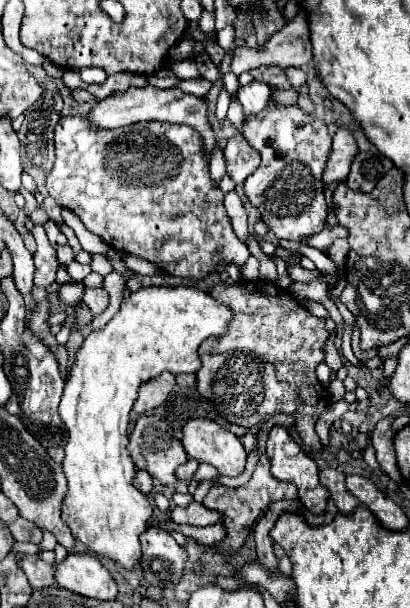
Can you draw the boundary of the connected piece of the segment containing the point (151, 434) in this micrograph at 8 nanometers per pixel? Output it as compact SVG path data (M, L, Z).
M142 415L138 421L136 421L136 427L130 435L130 443L128 443L128 453L134 461L136 467L140 469L146 469L152 479L158 479L162 485L166 487L172 487L176 493L186 493L188 491L188 485L190 481L180 481L174 471L178 465L186 463L188 461L188 455L180 443L180 439L174 437L174 431L156 415Z

